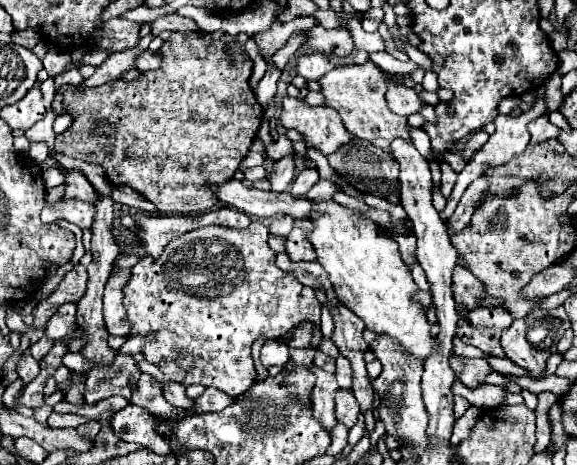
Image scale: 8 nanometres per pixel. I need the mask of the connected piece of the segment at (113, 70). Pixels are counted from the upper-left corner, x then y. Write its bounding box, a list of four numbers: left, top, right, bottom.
[82,34,152,86]

